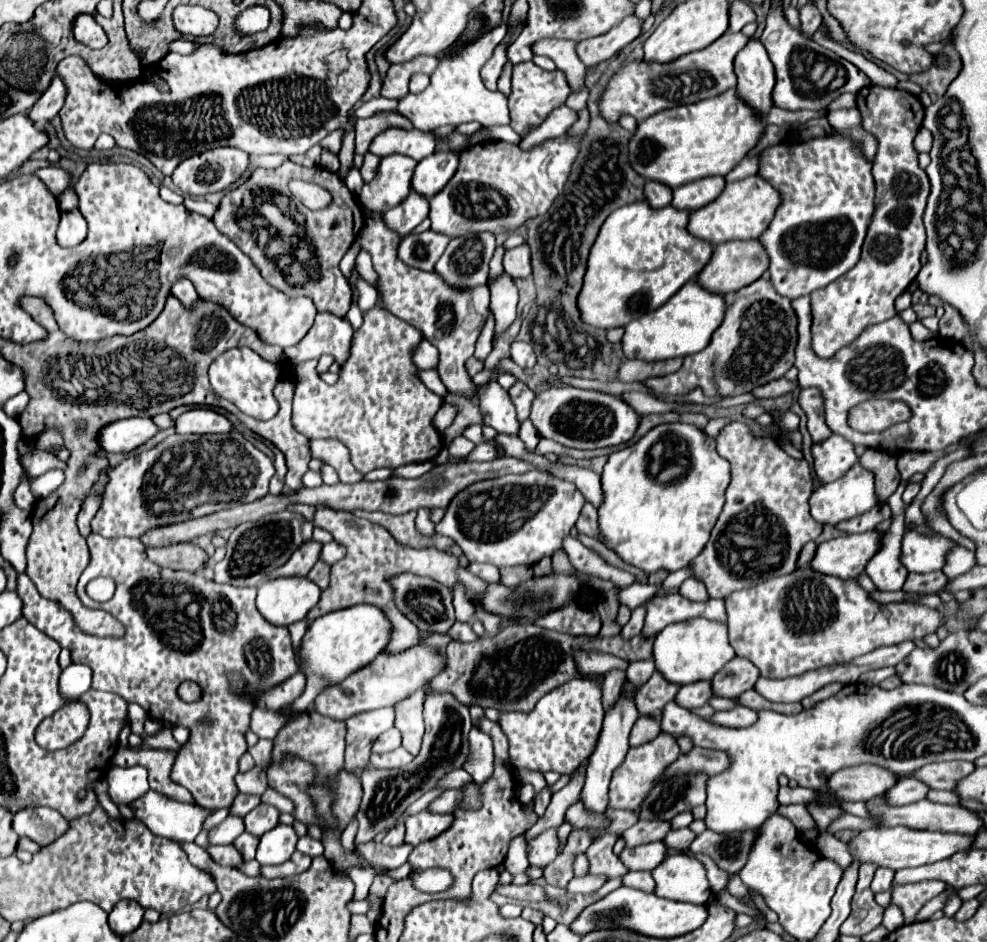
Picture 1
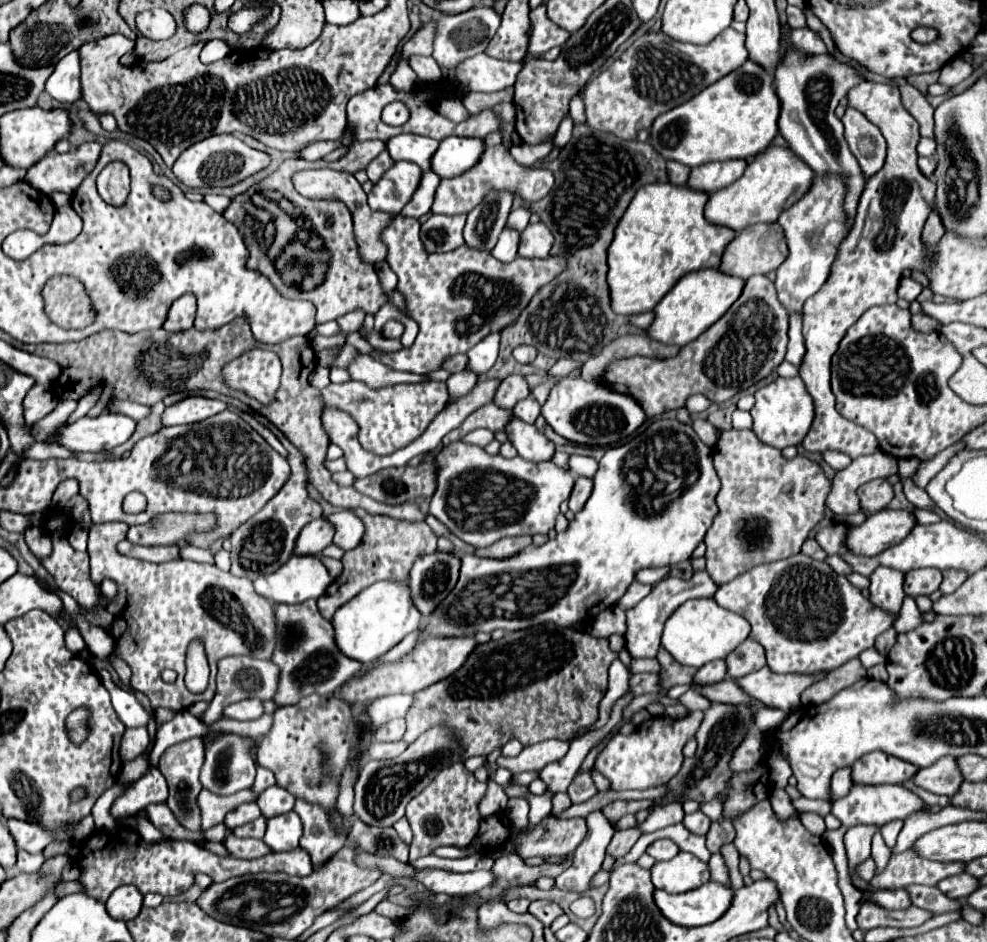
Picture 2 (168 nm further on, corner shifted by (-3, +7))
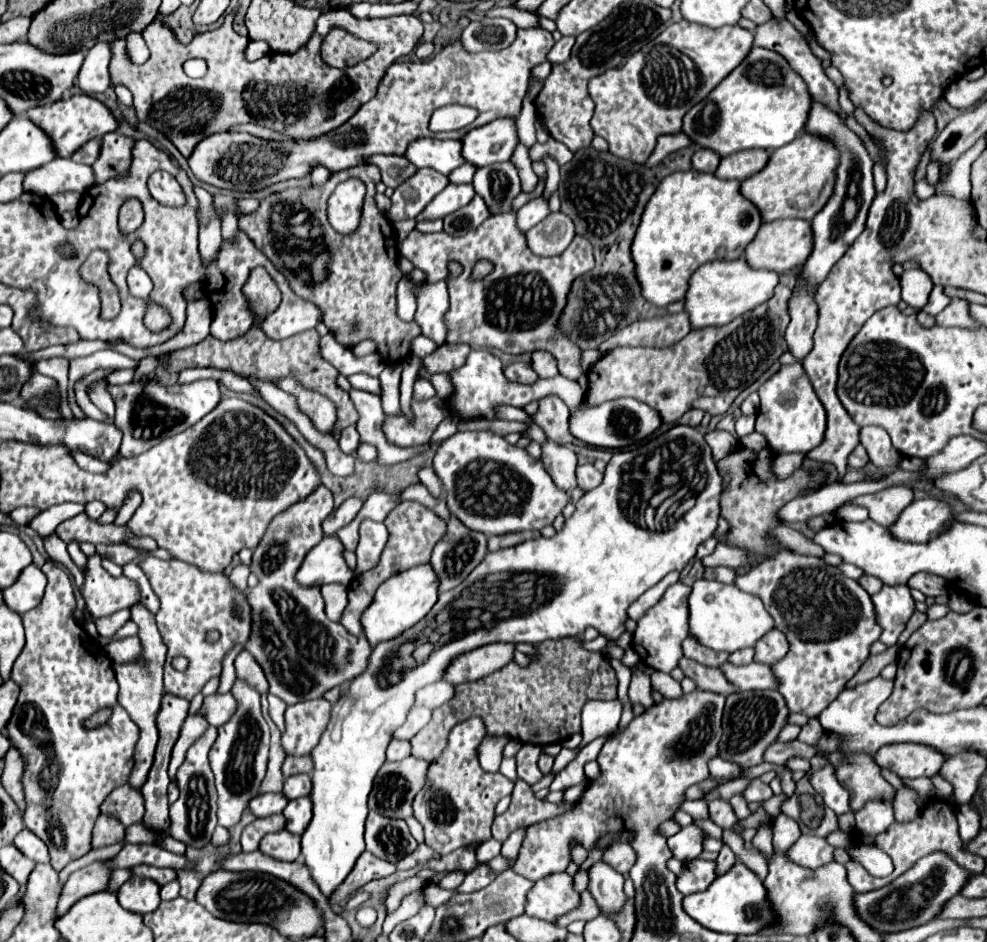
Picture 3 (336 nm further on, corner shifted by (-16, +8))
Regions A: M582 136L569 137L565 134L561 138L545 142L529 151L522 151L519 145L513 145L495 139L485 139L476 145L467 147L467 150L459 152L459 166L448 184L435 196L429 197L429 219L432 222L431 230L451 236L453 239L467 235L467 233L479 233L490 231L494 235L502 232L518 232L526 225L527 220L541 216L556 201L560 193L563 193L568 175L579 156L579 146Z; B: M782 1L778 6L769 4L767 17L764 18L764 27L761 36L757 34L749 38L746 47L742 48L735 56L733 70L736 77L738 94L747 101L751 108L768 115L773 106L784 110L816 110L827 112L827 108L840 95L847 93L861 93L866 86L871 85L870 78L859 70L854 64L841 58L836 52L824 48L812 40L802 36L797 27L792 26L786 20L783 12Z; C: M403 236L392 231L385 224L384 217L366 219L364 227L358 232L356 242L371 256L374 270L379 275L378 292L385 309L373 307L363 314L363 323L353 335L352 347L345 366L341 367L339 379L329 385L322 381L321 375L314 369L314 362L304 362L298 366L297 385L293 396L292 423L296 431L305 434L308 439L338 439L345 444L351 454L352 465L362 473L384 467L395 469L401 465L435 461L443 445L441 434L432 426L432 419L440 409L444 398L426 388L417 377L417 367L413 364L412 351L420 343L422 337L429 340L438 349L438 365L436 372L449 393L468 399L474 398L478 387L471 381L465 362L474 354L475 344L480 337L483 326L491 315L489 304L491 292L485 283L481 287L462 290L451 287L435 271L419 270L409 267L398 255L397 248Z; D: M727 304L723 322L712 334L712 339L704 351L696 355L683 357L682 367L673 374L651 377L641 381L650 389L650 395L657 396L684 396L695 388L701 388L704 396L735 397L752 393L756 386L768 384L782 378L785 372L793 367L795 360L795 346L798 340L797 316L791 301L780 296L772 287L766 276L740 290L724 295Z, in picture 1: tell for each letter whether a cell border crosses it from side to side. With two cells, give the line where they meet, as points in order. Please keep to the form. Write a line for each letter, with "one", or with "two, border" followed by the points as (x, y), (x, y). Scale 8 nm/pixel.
A: one
B: two, border (760, 36), (761, 43), (774, 68), (774, 84), (771, 92), (773, 105)
C: two, border (385, 309), (413, 325), (422, 336)
D: one

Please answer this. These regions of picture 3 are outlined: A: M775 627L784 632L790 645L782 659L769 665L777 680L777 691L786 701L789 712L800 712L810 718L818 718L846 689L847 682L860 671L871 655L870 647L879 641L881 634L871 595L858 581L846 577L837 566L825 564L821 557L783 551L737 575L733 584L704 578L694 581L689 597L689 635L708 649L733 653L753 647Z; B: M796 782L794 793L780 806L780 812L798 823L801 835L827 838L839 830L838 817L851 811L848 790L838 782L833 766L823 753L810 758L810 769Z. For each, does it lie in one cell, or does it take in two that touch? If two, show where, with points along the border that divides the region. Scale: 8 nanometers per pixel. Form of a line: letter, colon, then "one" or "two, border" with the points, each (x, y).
A: two, border (735, 582), (744, 591), (755, 593), (759, 597), (774, 620), (775, 626)
B: two, border (829, 765), (814, 771), (810, 775), (810, 783), (822, 800), (839, 816)

